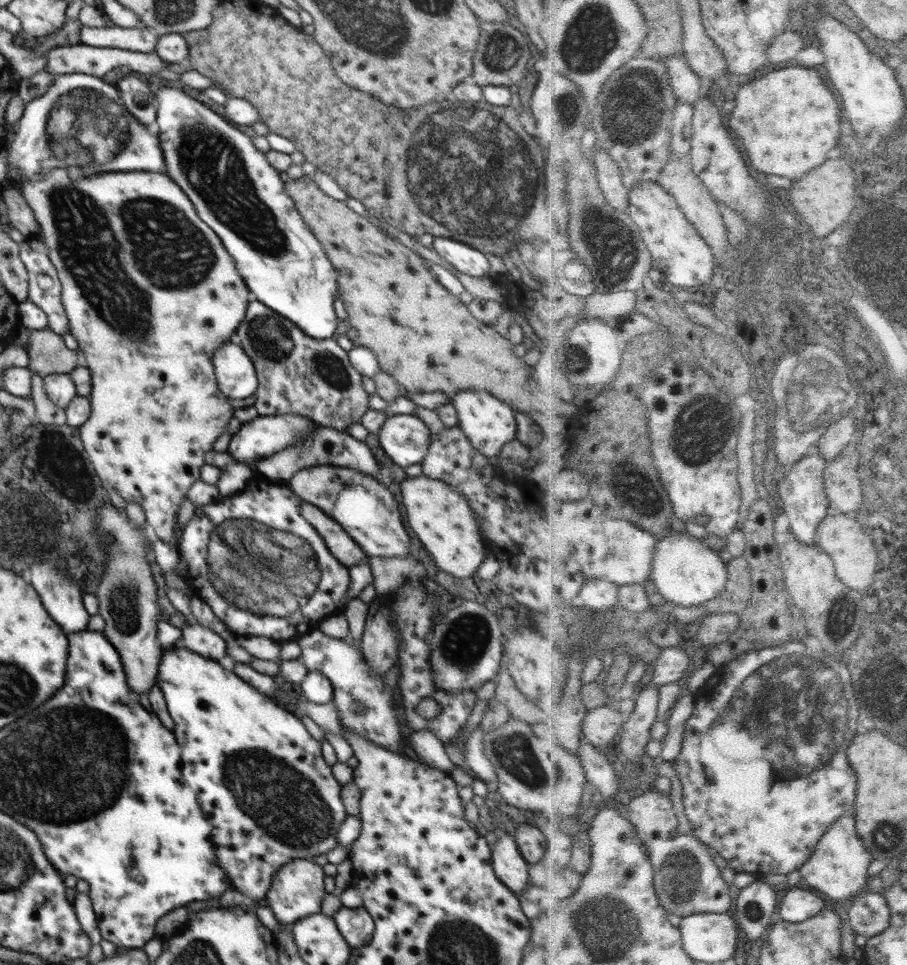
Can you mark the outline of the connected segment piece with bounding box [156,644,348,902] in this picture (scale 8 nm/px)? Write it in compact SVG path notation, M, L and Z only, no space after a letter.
M174 644L174 649L162 649L162 659L158 662L156 682L160 684L164 693L169 716L174 720L173 733L181 748L182 776L190 784L190 788L196 792L196 800L202 808L202 814L206 814L206 818L214 830L214 844L216 846L228 846L228 850L216 850L217 864L229 878L235 890L246 894L250 898L249 900L258 902L265 898L270 890L271 882L273 882L273 876L287 862L298 858L314 859L320 854L336 848L339 826L348 814L340 796L341 786L334 780L332 767L325 761L321 742L310 735L306 726L295 717L293 712L284 710L274 700L270 700L270 697L263 695L258 689L241 680L231 670L228 663L224 664L225 661L221 661L218 664L218 662L200 656L200 654L186 648L177 648Z

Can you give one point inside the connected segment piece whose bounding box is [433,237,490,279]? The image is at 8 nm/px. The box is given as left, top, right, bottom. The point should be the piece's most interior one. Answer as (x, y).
(470, 261)

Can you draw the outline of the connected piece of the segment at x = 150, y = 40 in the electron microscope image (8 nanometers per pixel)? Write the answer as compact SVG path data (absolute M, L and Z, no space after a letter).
M113 24L100 28L84 26L80 29L82 44L96 48L119 48L132 52L155 52L159 35L146 28L122 28Z

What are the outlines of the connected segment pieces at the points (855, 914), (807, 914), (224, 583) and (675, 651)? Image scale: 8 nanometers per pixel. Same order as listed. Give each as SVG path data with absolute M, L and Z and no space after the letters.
M867 890L858 894L849 910L849 922L856 934L864 935L868 939L882 934L890 925L887 896Z
M802 890L802 892L787 893L783 898L780 917L786 921L793 919L806 922L818 916L824 908L826 908L826 902L816 892Z
M276 483L274 486L270 484L270 488L264 488L262 484L258 484L254 490L248 492L238 492L232 496L223 496L215 500L212 504L205 504L204 506L197 506L193 516L184 524L182 530L176 531L175 547L173 551L177 552L188 562L188 570L184 574L187 582L196 582L196 584L188 584L192 590L196 590L196 594L212 608L212 612L220 618L222 622L234 633L240 634L256 634L265 638L276 638L276 641L298 641L304 635L307 635L314 627L320 624L322 620L338 613L341 604L345 604L347 600L349 586L351 583L351 576L349 575L349 568L344 566L334 555L328 550L324 539L318 534L318 531L301 515L299 496L289 487L283 483Z
M681 646L665 647L660 656L657 657L657 664L654 670L654 686L662 687L678 682L690 668L690 656Z

